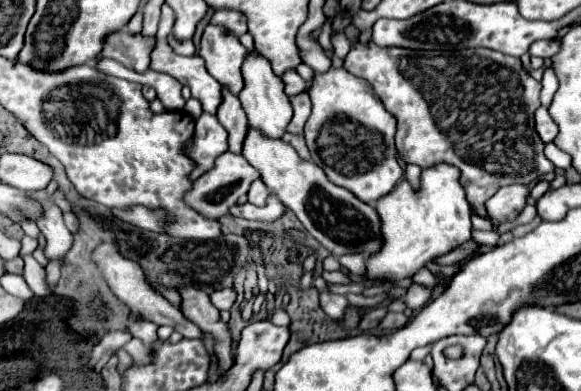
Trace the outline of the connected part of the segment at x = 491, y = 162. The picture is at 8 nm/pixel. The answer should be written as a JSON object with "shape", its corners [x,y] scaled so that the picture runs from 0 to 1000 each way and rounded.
{"shape":[[[637,105],[602,125],[592,151],[592,176],[630,202],[657,253],[668,289],[682,299],[682,381],[688,407],[726,432],[754,417],[788,427],[792,473],[799,478],[802,509],[823,555],[847,565],[836,540],[836,514],[861,478],[895,463],[923,463],[926,448],[954,437],[954,422],[936,402],[936,366],[919,330],[919,284],[929,274],[929,207],[916,202],[888,146],[864,141],[847,125],[709,130],[654,120]]]}

